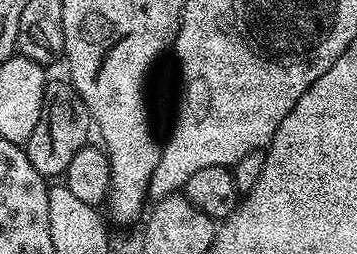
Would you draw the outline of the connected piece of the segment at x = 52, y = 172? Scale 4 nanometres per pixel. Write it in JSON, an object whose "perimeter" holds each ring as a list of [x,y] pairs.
{"perimeter":[[[48,84],[41,119],[37,119],[37,127],[33,127],[33,135],[29,135],[25,146],[29,163],[33,163],[35,170],[44,179],[52,179],[58,173],[59,176],[66,174],[73,155],[77,155],[77,151],[81,151],[88,144],[87,136],[90,133],[93,133],[93,118],[74,85]]]}

